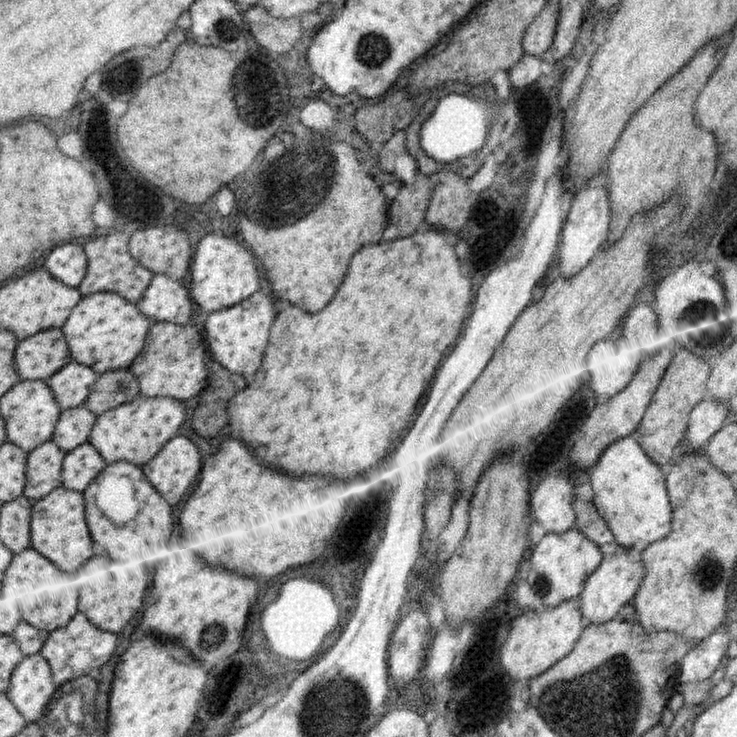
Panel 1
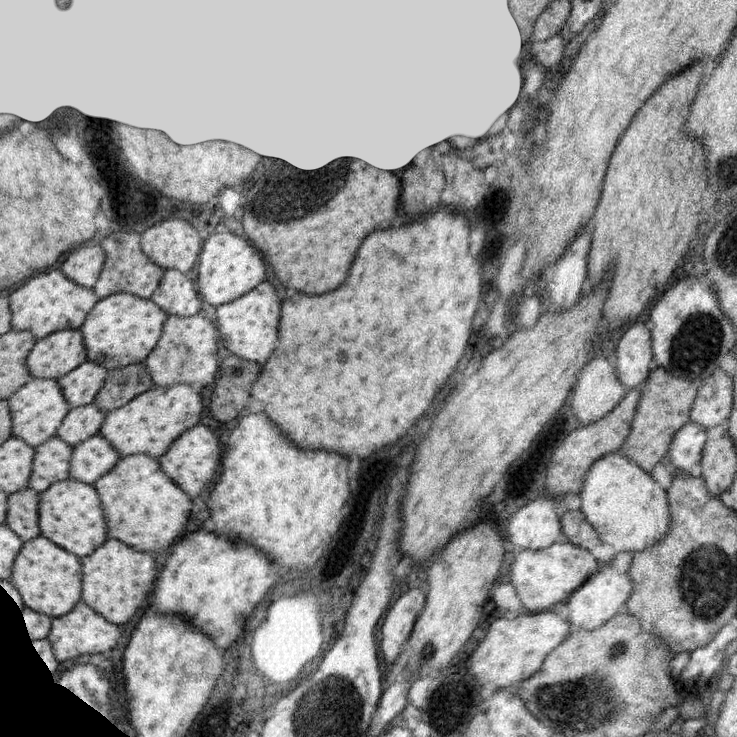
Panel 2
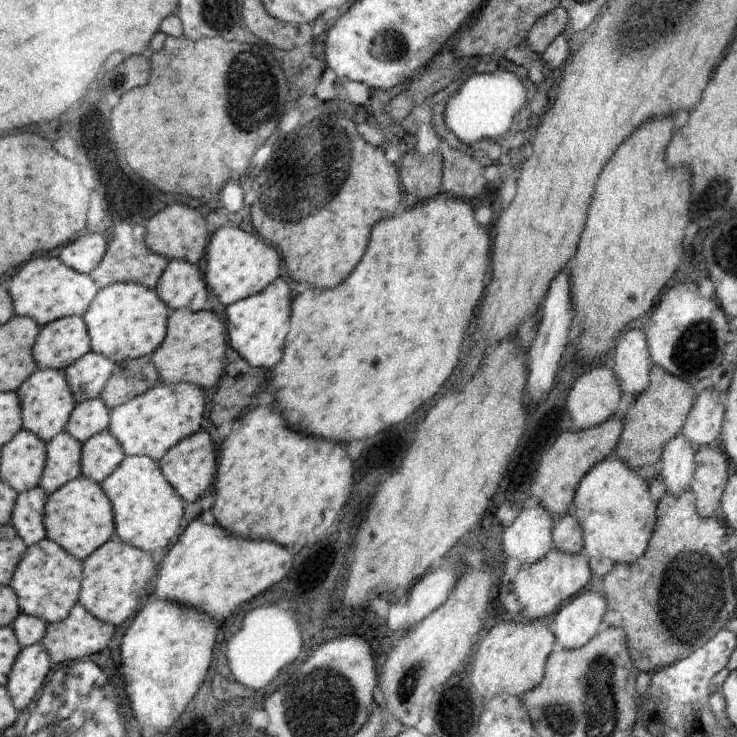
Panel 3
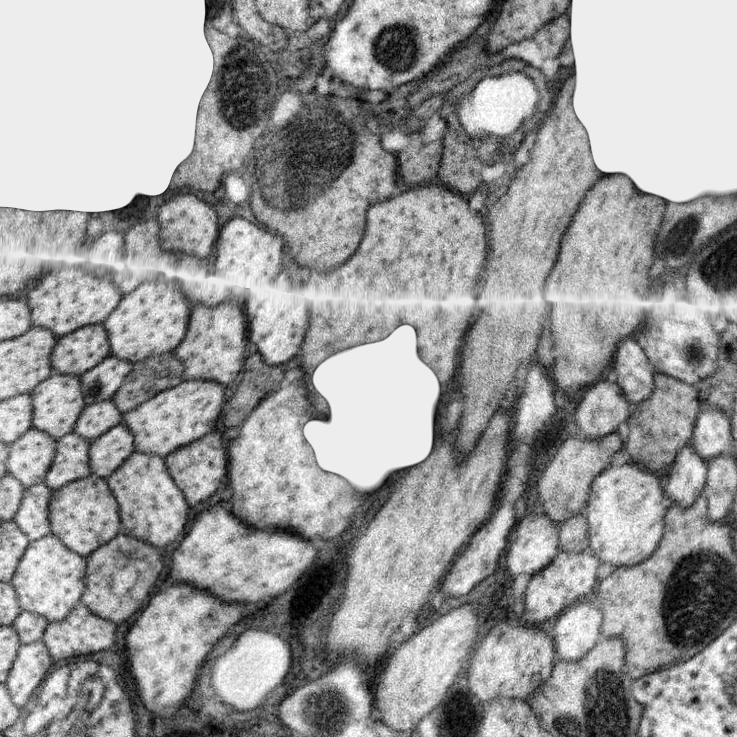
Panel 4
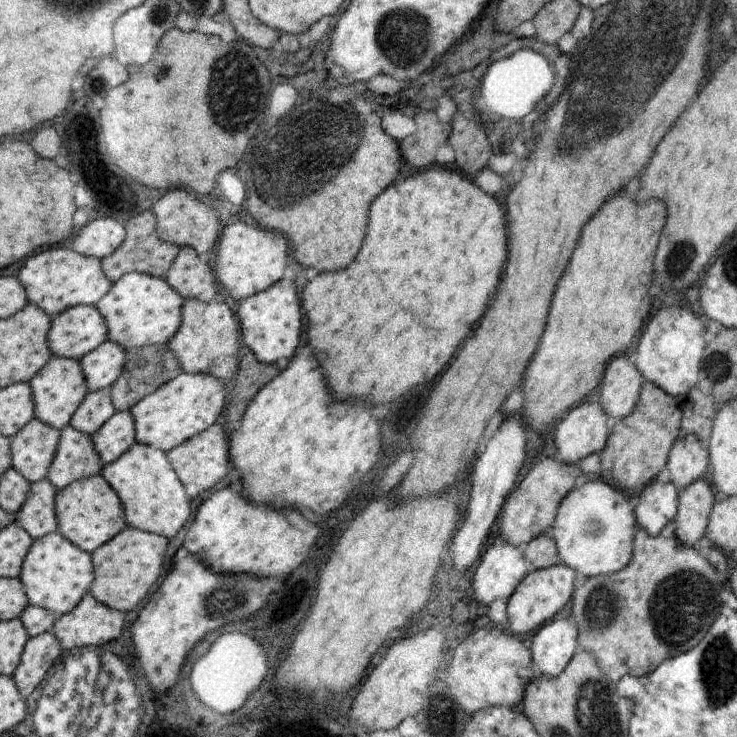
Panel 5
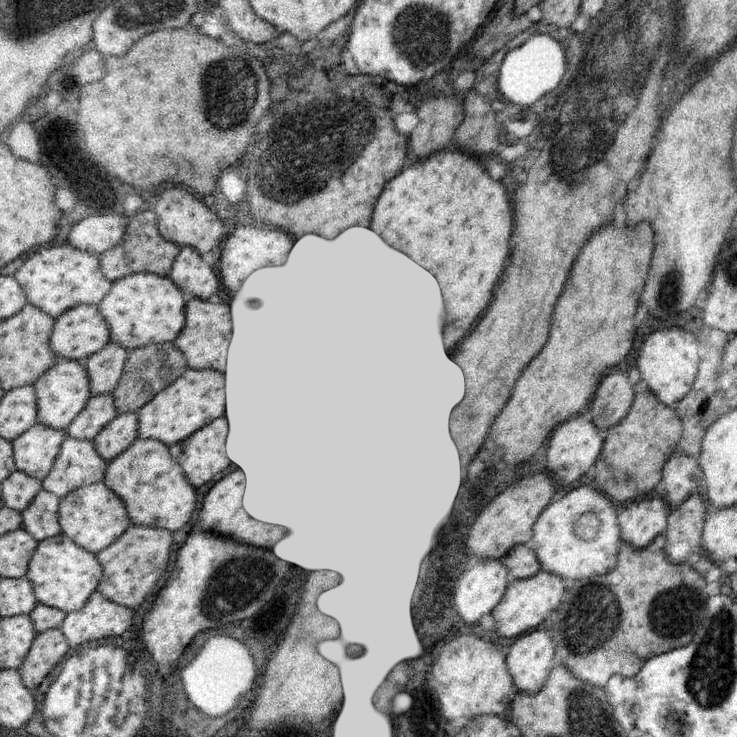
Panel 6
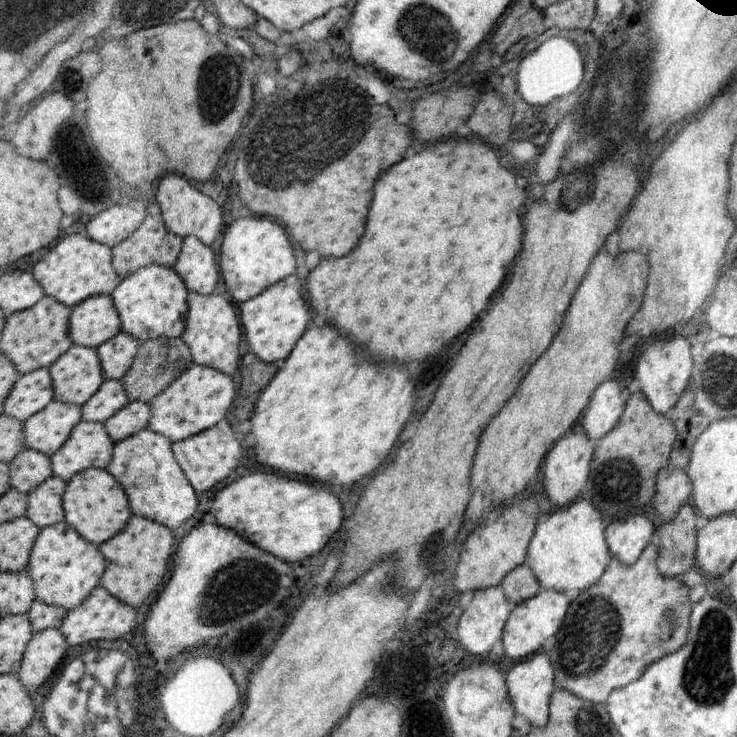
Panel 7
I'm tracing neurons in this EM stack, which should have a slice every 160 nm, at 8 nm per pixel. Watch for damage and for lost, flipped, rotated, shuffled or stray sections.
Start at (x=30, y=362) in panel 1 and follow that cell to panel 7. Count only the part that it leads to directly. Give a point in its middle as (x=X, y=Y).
(x=97, y=320)

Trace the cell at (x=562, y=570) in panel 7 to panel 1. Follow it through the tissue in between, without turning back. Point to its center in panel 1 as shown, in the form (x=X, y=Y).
(x=630, y=493)

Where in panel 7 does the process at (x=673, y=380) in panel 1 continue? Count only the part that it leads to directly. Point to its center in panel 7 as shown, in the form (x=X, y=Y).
(x=624, y=479)

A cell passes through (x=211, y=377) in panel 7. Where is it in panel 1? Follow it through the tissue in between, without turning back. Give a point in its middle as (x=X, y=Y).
(x=136, y=432)

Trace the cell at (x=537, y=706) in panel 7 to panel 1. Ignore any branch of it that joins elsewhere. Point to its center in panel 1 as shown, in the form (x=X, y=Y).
(x=617, y=582)

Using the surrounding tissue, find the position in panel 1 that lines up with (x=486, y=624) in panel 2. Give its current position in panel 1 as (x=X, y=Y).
(x=501, y=625)

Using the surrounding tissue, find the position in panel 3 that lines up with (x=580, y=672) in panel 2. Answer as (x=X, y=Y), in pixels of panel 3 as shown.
(x=575, y=681)

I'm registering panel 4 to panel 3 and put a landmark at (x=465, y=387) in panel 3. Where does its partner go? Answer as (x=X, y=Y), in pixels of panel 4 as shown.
(x=478, y=381)

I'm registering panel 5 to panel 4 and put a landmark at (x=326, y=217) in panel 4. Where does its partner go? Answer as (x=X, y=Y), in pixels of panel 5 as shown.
(x=329, y=224)

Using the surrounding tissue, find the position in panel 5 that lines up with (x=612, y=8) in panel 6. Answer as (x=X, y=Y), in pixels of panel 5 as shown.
(x=612, y=18)

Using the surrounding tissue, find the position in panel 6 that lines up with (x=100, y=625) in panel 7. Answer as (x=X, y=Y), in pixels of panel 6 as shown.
(x=107, y=620)

